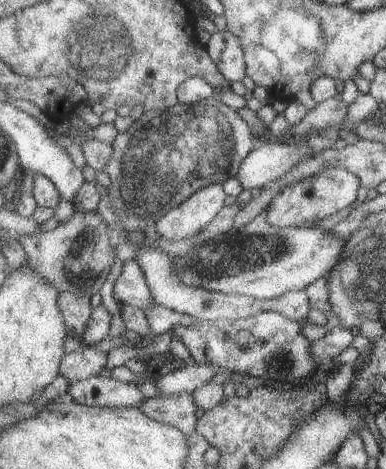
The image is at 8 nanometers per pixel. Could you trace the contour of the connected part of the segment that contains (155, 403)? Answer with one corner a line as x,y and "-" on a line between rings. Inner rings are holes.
194,393
149,395
142,408
153,419
175,426
188,436
198,431
199,408

